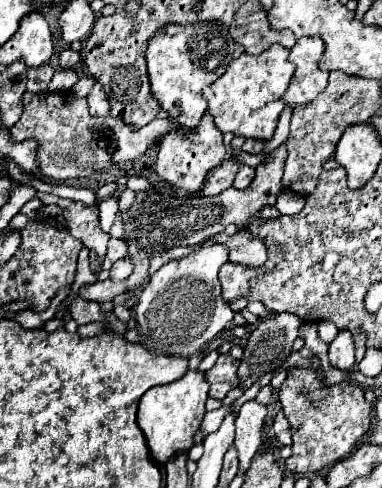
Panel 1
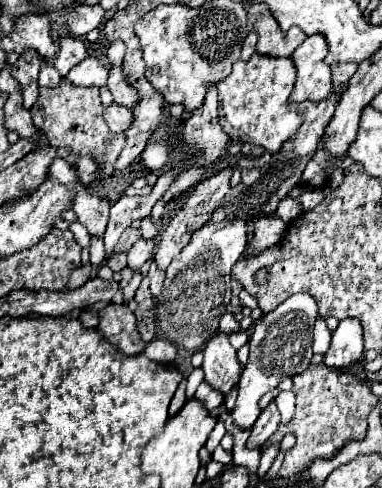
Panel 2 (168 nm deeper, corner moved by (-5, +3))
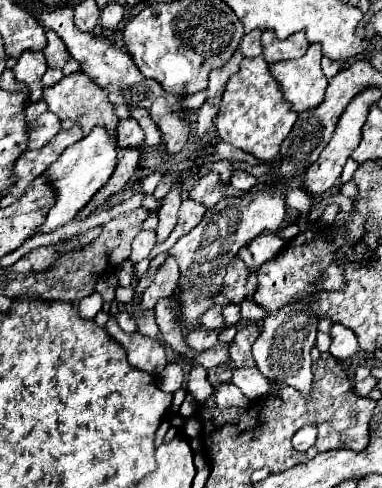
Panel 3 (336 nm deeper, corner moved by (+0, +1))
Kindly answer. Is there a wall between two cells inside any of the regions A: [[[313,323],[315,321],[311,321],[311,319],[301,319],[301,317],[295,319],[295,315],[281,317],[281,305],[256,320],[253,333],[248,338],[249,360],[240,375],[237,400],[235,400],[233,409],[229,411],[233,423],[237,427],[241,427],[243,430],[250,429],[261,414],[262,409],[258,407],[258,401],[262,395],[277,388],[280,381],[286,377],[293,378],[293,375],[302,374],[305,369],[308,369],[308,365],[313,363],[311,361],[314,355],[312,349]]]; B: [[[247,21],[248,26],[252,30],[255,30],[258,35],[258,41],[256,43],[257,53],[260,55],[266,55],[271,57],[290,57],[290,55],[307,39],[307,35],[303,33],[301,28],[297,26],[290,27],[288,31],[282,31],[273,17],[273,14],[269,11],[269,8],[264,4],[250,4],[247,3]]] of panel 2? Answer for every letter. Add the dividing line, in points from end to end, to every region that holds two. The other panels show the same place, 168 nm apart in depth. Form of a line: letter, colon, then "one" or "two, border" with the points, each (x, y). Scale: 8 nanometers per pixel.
A: one
B: one

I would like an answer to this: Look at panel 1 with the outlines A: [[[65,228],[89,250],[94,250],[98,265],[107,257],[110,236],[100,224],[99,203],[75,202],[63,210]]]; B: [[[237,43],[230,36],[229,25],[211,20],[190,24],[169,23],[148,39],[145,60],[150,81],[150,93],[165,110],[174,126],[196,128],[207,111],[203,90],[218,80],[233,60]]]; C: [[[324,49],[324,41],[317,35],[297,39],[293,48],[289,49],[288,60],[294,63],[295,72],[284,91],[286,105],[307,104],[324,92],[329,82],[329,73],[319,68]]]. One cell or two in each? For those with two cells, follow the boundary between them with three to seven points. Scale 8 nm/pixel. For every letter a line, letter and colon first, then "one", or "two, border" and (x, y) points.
A: one
B: one
C: one

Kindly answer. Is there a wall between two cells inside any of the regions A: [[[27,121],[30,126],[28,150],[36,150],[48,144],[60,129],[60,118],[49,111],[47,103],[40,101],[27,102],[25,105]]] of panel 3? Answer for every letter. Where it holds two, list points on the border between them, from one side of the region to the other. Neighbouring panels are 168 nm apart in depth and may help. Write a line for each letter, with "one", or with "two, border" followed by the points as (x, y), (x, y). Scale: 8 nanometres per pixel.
A: one

